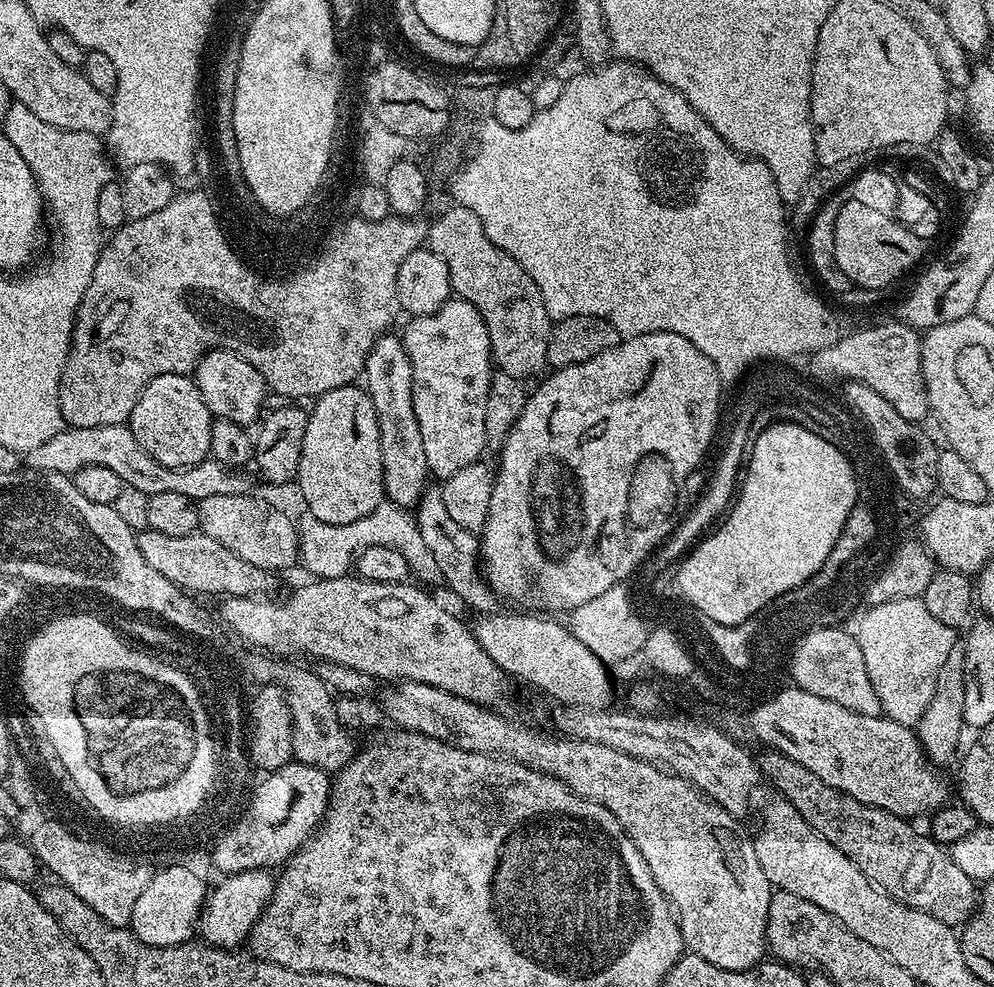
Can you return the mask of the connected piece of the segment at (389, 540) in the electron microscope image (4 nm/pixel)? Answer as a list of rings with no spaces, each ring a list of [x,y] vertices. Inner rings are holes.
[[[386,498],[380,501],[366,518],[358,518],[354,522],[345,524],[331,524],[322,522],[310,514],[299,517],[298,531],[300,534],[300,559],[299,563],[309,572],[309,577],[329,580],[339,576],[349,575],[354,564],[354,547],[363,545],[390,546],[390,550],[398,550],[402,558],[406,558],[409,573],[417,581],[436,580],[438,573],[434,554],[430,554],[430,546],[422,542],[422,534],[416,525],[415,515],[411,511],[397,507]]]

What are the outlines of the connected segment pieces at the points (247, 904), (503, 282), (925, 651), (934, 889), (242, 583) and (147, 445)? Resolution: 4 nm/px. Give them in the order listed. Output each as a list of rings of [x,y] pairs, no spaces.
[[[259,868],[249,872],[239,872],[233,876],[225,875],[216,889],[207,893],[204,910],[200,914],[198,932],[203,943],[213,948],[235,949],[247,941],[252,927],[258,922],[264,908],[270,902],[274,887],[274,876],[271,871]]]
[[[461,204],[451,207],[427,225],[426,247],[446,262],[453,293],[482,314],[486,334],[490,334],[493,365],[522,382],[528,382],[531,376],[539,377],[539,372],[549,367],[548,347],[554,321],[546,314],[546,302],[542,302],[534,278],[506,250],[490,242],[474,210],[466,210]]]
[[[902,598],[885,604],[874,604],[867,610],[869,612],[860,620],[860,632],[855,633],[862,658],[866,658],[866,674],[870,674],[870,682],[880,699],[880,707],[887,716],[899,724],[915,726],[920,723],[934,694],[938,670],[942,670],[942,662],[946,662],[949,650],[957,643],[957,633],[950,626],[942,626],[938,618],[931,616],[920,598]]]
[[[773,748],[761,753],[758,756],[761,773],[766,777],[767,783],[769,780],[780,791],[777,792],[779,799],[790,802],[790,806],[794,806],[794,810],[798,810],[798,814],[806,818],[808,825],[819,836],[826,838],[830,846],[838,846],[838,850],[842,850],[842,854],[846,854],[846,858],[850,858],[850,862],[858,866],[860,873],[881,892],[914,910],[922,910],[930,914],[930,918],[938,918],[938,922],[949,926],[963,925],[972,917],[978,903],[977,881],[968,877],[958,866],[958,862],[952,860],[945,845],[937,844],[931,835],[924,833],[923,836],[922,833],[915,832],[905,817],[895,816],[881,808],[863,804],[834,786],[826,786],[826,782],[822,782],[818,774],[806,770],[802,762],[794,762],[794,758],[786,758],[786,754]]]
[[[145,530],[137,535],[136,542],[138,544],[138,550],[142,554],[142,558],[146,560],[147,564],[149,564],[149,566],[154,570],[158,570],[158,574],[162,574],[162,578],[166,578],[170,582],[174,582],[176,585],[178,585],[185,593],[197,594],[196,592],[201,592],[201,594],[204,596],[216,596],[219,594],[219,592],[221,592],[221,597],[224,598],[229,596],[255,596],[257,598],[264,598],[269,594],[275,593],[272,591],[274,591],[276,588],[277,577],[273,575],[273,573],[266,571],[265,568],[250,566],[250,562],[242,562],[242,558],[238,558],[238,554],[234,554],[230,550],[226,550],[226,546],[222,546],[222,542],[214,542],[214,538],[210,538],[205,532],[197,530],[191,532],[190,534],[186,534],[182,538],[173,538],[170,534],[158,534],[157,532],[151,530]]]
[[[162,374],[153,378],[142,390],[132,411],[130,427],[142,450],[162,462],[162,466],[189,468],[209,459],[213,419],[191,375]]]

